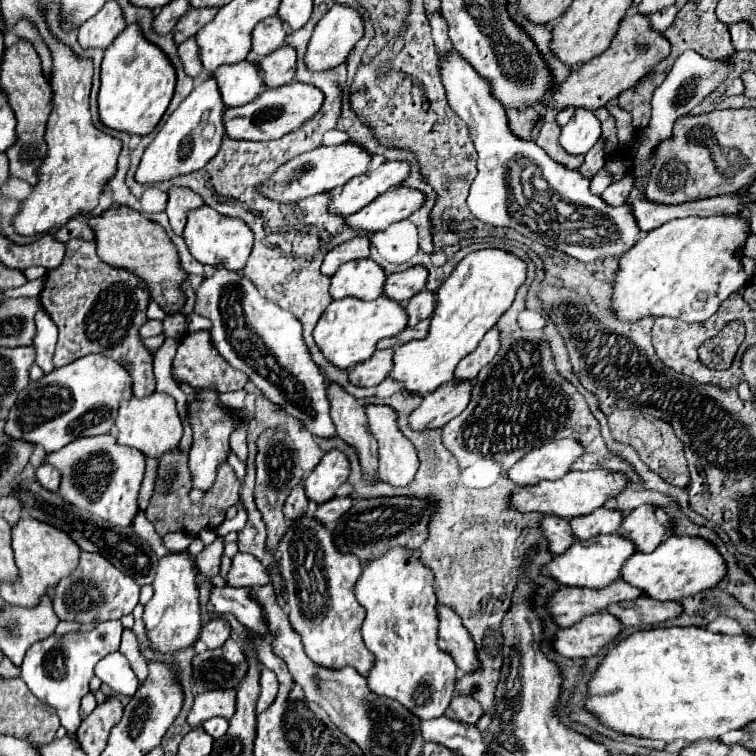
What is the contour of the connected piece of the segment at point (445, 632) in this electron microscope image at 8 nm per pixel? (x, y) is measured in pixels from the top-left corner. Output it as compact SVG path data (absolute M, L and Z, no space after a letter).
M437 605L437 615L439 615L439 647L441 651L449 653L455 661L455 665L461 671L475 671L479 669L479 661L477 661L477 651L473 647L473 639L469 637L469 633L465 631L461 617L457 613L453 613L453 609L449 607L439 607Z

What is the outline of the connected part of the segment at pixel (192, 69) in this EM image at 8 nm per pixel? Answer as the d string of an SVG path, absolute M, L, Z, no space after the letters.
M187 39L185 43L181 43L177 47L177 55L179 55L179 59L183 63L183 69L185 69L185 73L189 77L197 77L203 71L201 61L199 61L199 53L197 53L195 39Z

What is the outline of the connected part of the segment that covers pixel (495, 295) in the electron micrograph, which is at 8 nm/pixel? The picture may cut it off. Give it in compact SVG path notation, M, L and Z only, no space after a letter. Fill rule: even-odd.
M501 249L469 253L437 291L437 307L431 315L427 337L393 349L393 369L389 377L411 395L429 395L443 383L449 383L457 363L479 345L483 335L507 311L523 281L525 263L519 257Z

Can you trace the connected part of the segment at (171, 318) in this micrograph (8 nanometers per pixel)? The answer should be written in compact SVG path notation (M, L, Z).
M181 314L167 315L163 320L165 337L183 337L185 335L185 317Z

